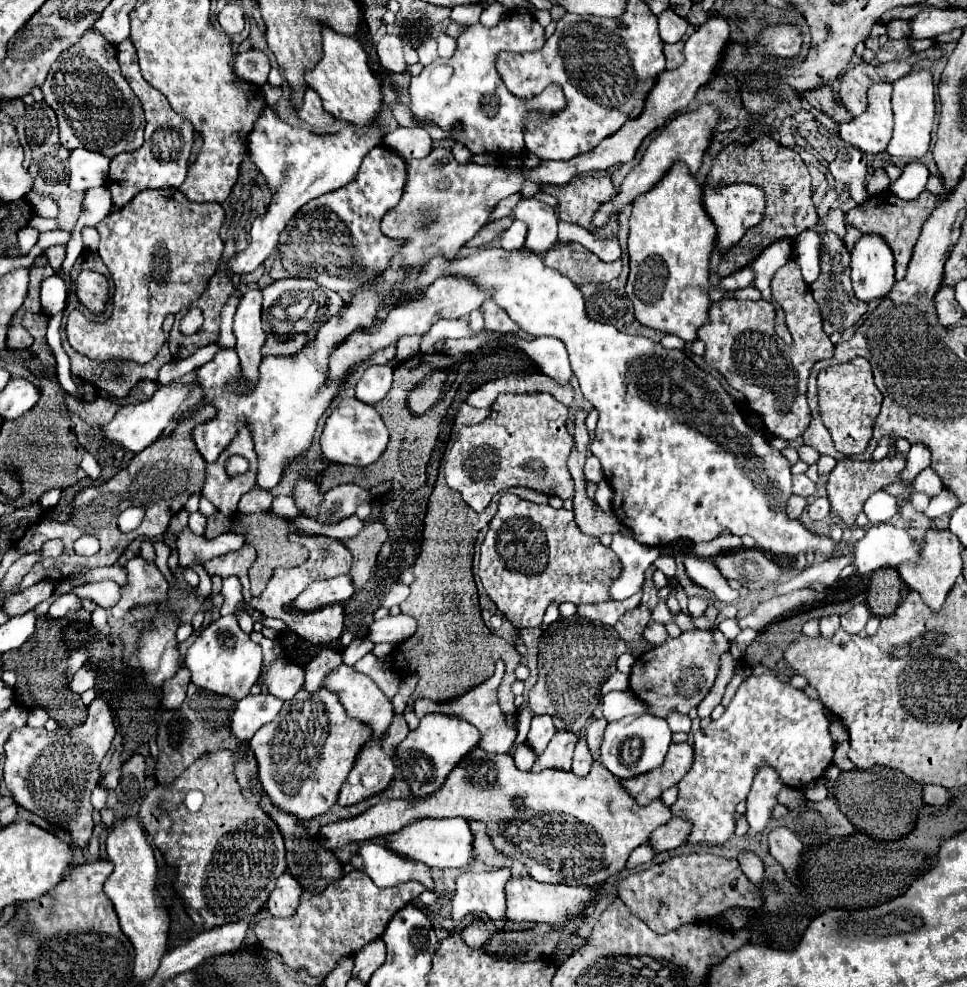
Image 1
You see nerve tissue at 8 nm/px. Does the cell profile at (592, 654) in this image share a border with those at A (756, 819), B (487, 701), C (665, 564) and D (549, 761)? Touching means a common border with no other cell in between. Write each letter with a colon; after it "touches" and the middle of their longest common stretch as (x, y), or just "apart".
A: apart
B: apart
C: apart
D: touches (568, 731)

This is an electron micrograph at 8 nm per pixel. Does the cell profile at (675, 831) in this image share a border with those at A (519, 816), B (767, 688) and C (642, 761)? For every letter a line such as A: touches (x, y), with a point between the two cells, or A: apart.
A: touches (656, 829)
B: touches (690, 824)
C: apart

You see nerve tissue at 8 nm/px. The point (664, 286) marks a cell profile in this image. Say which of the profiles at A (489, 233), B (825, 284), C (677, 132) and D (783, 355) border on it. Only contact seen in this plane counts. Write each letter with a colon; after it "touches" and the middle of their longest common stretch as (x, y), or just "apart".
A: apart
B: apart
C: touches (663, 177)
D: touches (704, 323)

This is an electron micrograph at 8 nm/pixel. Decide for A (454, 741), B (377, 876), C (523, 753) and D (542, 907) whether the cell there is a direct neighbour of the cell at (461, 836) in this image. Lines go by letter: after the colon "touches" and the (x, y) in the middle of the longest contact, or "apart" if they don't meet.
A: apart
B: touches (407, 857)
C: apart
D: apart

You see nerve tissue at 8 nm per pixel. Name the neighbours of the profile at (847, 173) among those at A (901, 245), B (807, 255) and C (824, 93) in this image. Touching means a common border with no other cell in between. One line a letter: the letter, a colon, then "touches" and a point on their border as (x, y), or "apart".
A: touches (864, 201)
B: apart
C: apart

